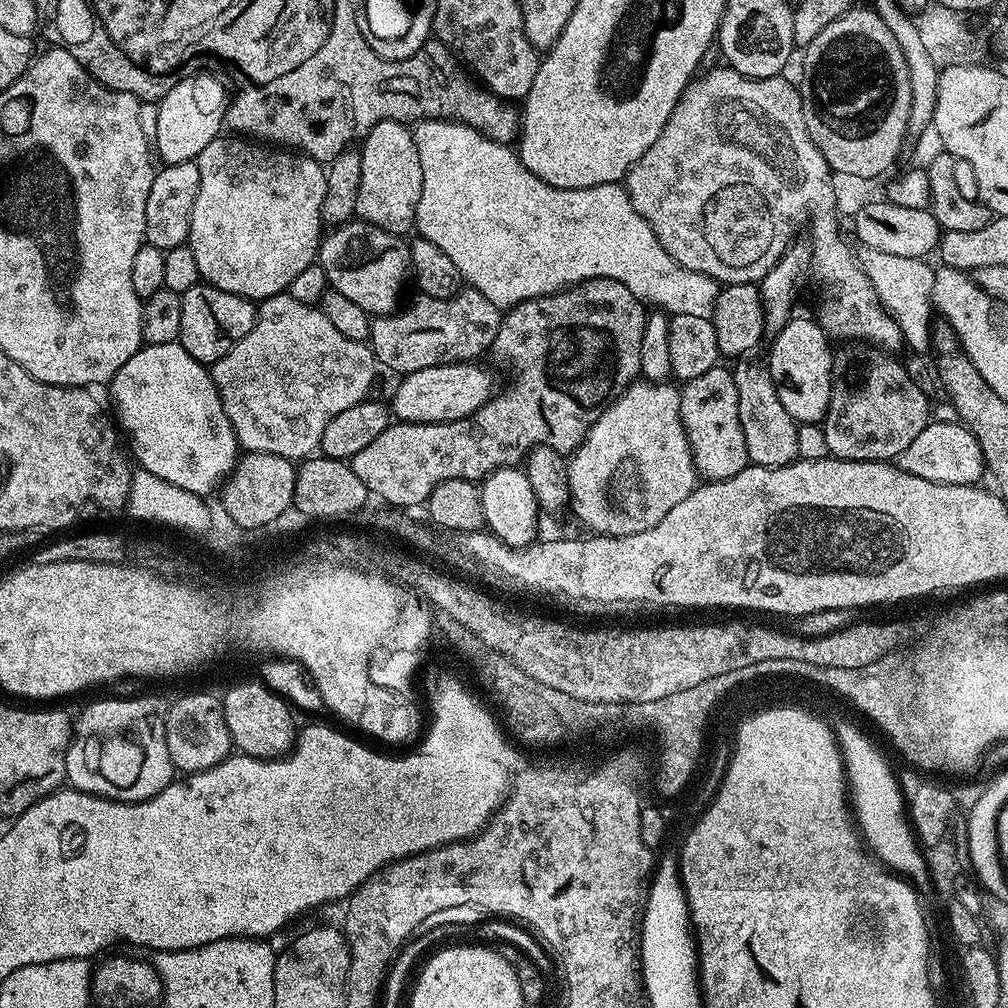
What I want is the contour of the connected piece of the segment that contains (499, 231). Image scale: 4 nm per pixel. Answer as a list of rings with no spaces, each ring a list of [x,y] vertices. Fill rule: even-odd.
[[[456,120],[419,121],[415,125],[414,135],[418,146],[418,158],[422,162],[422,198],[418,198],[418,206],[416,207],[415,231],[423,239],[429,240],[434,246],[438,246],[438,250],[442,250],[442,254],[446,254],[446,258],[450,258],[450,262],[454,262],[454,266],[460,272],[461,281],[467,287],[478,290],[483,296],[490,298],[490,302],[494,302],[496,308],[507,310],[513,308],[516,304],[526,302],[530,298],[549,296],[555,292],[561,292],[564,288],[573,288],[576,284],[581,284],[587,280],[610,278],[622,282],[622,286],[626,286],[630,290],[630,294],[637,296],[645,305],[655,306],[672,316],[692,314],[711,317],[715,308],[715,300],[722,289],[721,285],[717,280],[706,274],[686,270],[678,261],[666,254],[666,250],[658,242],[658,238],[646,222],[646,218],[642,218],[642,214],[638,214],[638,210],[634,210],[634,206],[628,197],[628,190],[623,183],[603,184],[602,186],[590,186],[589,188],[555,188],[546,182],[542,182],[542,178],[530,174],[530,170],[526,170],[526,166],[520,161],[515,147],[507,144],[495,144],[494,141],[486,138],[478,130],[474,130],[465,124],[459,124]]]

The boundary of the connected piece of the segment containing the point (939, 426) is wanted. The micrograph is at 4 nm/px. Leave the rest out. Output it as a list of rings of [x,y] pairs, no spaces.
[[[935,420],[910,442],[910,446],[899,456],[898,466],[915,477],[948,485],[979,483],[986,472],[984,455],[972,432],[960,422],[942,423]]]

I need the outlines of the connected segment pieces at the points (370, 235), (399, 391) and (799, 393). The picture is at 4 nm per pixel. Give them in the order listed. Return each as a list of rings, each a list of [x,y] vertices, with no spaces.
[[[353,218],[346,224],[337,224],[332,232],[323,237],[320,242],[318,263],[328,279],[328,287],[338,290],[338,294],[350,298],[357,306],[362,306],[369,316],[390,316],[401,307],[400,291],[404,288],[404,279],[410,276],[410,244],[403,235],[388,232],[359,218]]]
[[[461,362],[459,364],[439,364],[426,366],[426,370],[414,370],[403,377],[396,388],[396,397],[390,400],[390,412],[397,421],[406,424],[445,424],[474,414],[487,400],[492,399],[498,384],[492,381],[491,367],[483,368],[480,362]]]
[[[789,320],[777,336],[771,337],[772,349],[766,359],[766,367],[778,390],[778,398],[782,406],[786,406],[786,414],[790,414],[797,424],[820,424],[830,406],[834,348],[828,345],[828,333],[813,320]]]

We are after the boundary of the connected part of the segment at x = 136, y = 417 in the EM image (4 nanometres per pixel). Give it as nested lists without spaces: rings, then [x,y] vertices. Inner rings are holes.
[[[144,344],[134,354],[134,358],[130,358],[130,362],[126,362],[126,366],[122,366],[122,370],[118,370],[118,374],[114,374],[114,378],[110,382],[112,388],[112,404],[116,407],[114,411],[114,420],[117,425],[128,435],[128,440],[132,443],[132,452],[136,455],[136,460],[143,468],[143,471],[154,474],[158,478],[162,478],[162,482],[170,482],[173,486],[180,486],[182,490],[188,490],[190,494],[201,498],[208,498],[212,491],[219,489],[224,481],[232,474],[232,469],[236,467],[238,453],[241,451],[239,442],[232,429],[230,418],[226,414],[226,410],[222,406],[222,398],[220,391],[216,389],[216,384],[212,380],[212,373],[203,364],[199,364],[194,358],[190,358],[190,354],[186,354],[186,350],[181,344]]]

